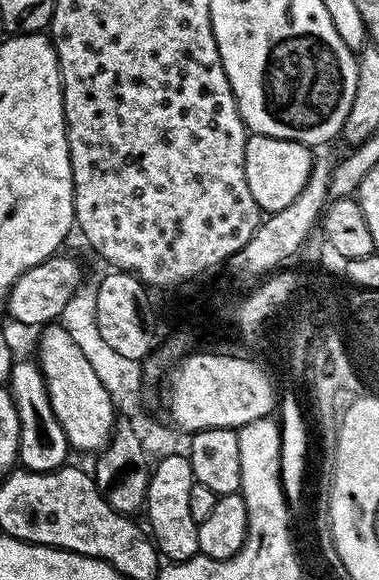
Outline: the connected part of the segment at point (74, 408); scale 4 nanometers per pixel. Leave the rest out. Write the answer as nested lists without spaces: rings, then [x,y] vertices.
[[[49,325],[40,335],[37,359],[45,378],[45,391],[49,395],[48,405],[57,418],[56,426],[61,427],[66,441],[75,450],[100,452],[102,447],[109,445],[109,438],[113,436],[115,410],[112,397],[108,395],[103,381],[91,369],[90,362],[65,328],[60,325]]]

